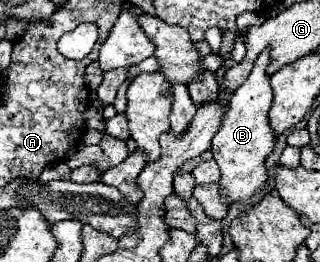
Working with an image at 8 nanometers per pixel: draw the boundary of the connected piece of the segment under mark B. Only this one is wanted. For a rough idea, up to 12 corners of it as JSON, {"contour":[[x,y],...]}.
{"contour":[[270,49],[232,93],[212,139],[220,193],[250,199],[276,143]]}

